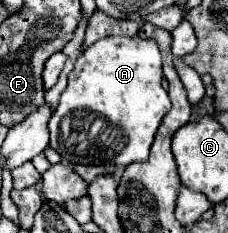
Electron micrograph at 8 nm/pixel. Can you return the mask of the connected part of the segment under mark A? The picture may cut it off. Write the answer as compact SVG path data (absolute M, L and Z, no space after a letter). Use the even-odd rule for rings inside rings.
M108 37L86 47L76 59L76 67L68 75L68 87L60 95L58 109L50 119L50 147L56 149L64 161L126 167L134 161L148 159L152 139L168 109L170 97L166 89L162 89L162 61L156 41L140 37ZM86 111L98 113L98 117L94 117L94 125L100 125L100 131L96 131L96 127L92 129L92 117L86 117Z

